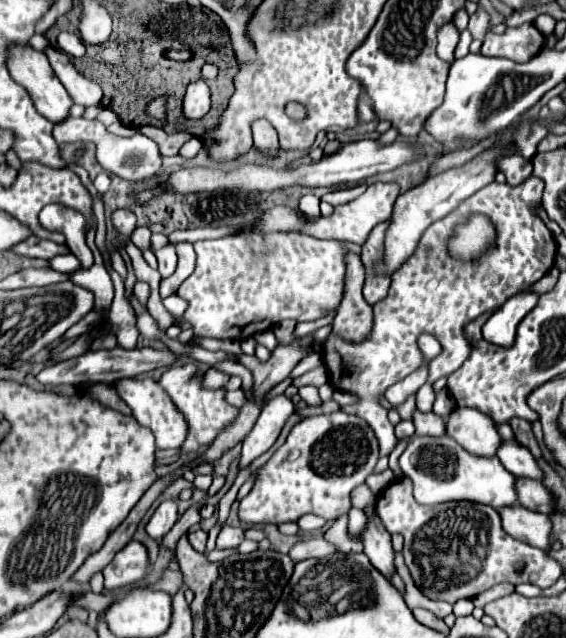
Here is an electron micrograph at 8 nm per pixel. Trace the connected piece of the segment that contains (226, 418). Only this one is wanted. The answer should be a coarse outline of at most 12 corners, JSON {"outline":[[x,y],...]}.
{"outline":[[174,366],[160,386],[184,412],[182,450],[198,452],[238,414],[224,390],[202,388],[196,366]]}

